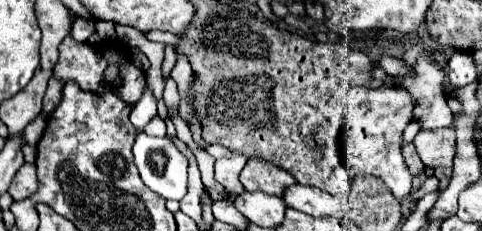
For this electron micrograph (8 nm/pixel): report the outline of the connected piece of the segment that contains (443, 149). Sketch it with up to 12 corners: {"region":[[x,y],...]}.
{"region":[[453,127],[419,131],[415,147],[425,167],[435,171],[439,191],[453,175]]}

